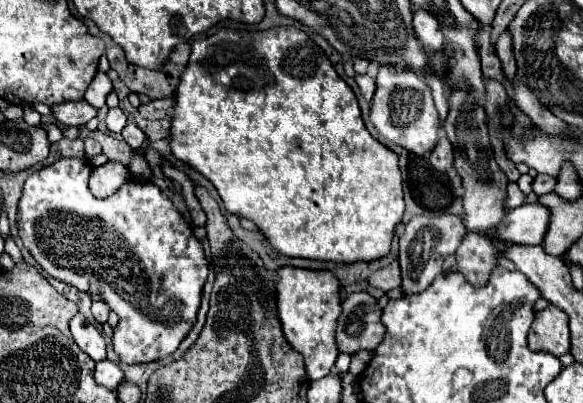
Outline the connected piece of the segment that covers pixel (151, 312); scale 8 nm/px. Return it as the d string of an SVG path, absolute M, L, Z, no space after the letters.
M62 158L28 176L18 204L18 232L34 260L54 278L100 294L120 316L112 346L124 364L148 364L174 354L188 336L200 310L202 288L208 278L208 260L200 240L178 214L166 194L152 182L128 180L116 194L98 200L88 190L92 166L80 158Z

